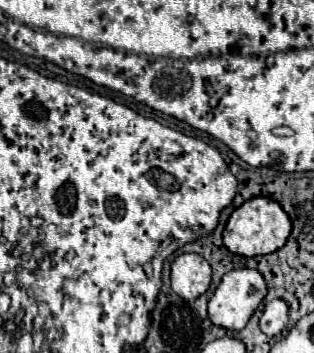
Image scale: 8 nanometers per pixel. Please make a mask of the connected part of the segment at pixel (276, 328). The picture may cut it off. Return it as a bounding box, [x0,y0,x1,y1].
[259,299,289,337]

